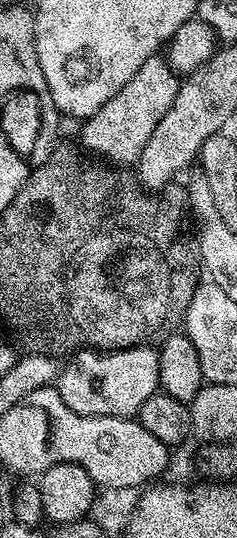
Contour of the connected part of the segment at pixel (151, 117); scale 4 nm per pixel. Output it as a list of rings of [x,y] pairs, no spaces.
[[[165,56],[150,57],[148,63],[143,63],[140,71],[136,71],[136,75],[132,75],[132,79],[128,79],[128,83],[120,87],[120,91],[116,91],[116,95],[112,95],[104,107],[100,107],[100,111],[81,122],[83,147],[107,157],[102,159],[115,166],[133,166],[140,151],[144,151],[144,143],[148,143],[152,131],[156,131],[156,123],[160,123],[168,107],[172,107],[179,84],[179,74],[170,68]]]

